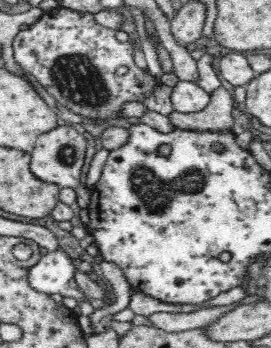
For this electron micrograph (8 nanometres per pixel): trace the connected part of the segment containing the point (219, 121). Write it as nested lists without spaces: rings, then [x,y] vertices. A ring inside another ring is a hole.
[[[219,84],[219,88],[216,88],[210,95],[210,101],[208,105],[199,112],[192,112],[189,114],[173,111],[168,117],[169,120],[174,124],[175,128],[181,130],[193,130],[193,131],[211,131],[216,134],[235,134],[234,128],[234,111],[235,103],[231,94]]]

